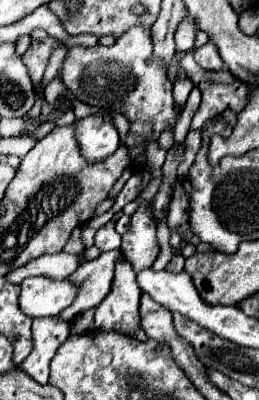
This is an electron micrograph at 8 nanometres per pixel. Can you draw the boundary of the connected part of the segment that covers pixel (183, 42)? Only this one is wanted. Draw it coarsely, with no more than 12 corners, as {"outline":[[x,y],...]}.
{"outline":[[184,21],[176,31],[176,51],[194,47],[194,23]]}

